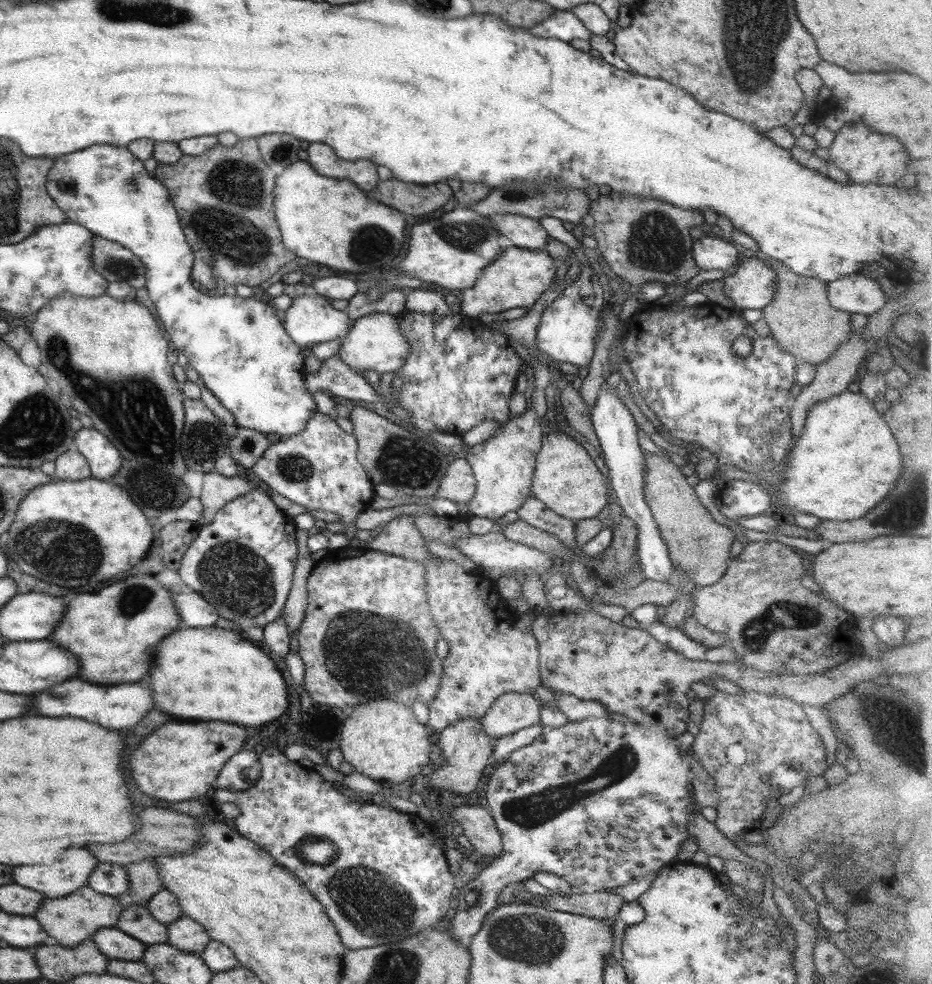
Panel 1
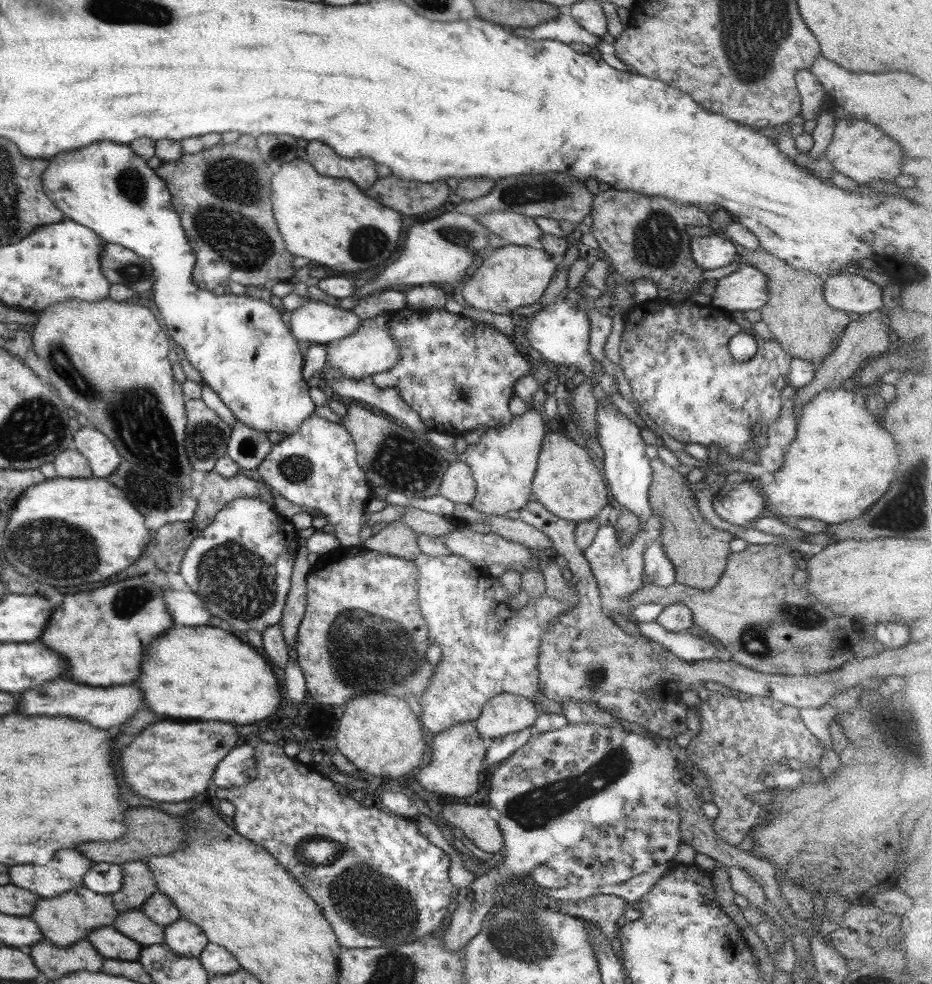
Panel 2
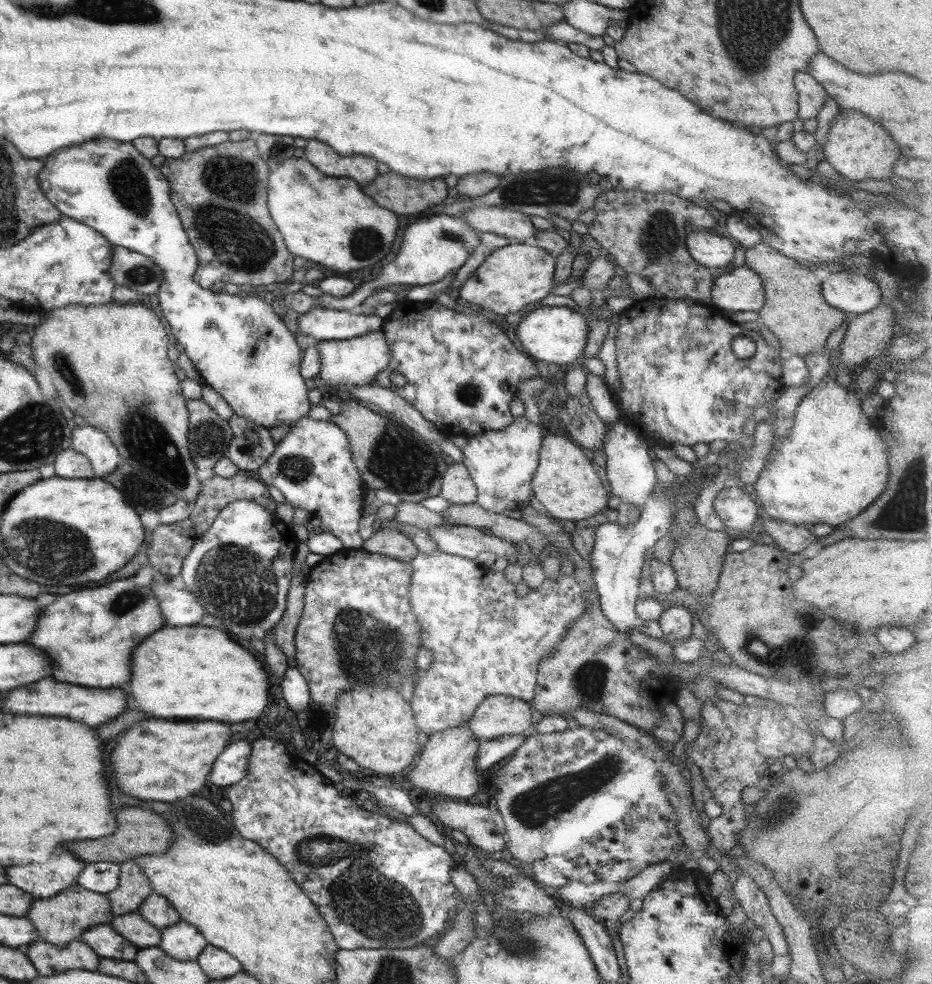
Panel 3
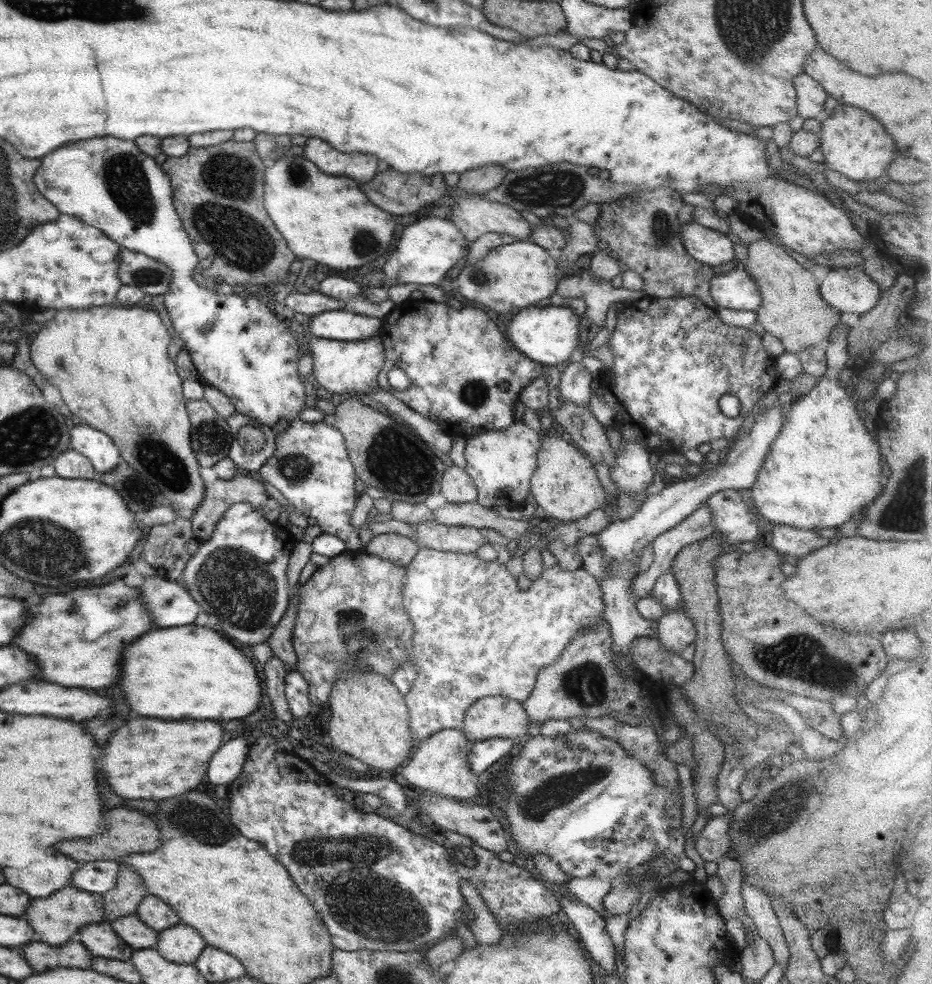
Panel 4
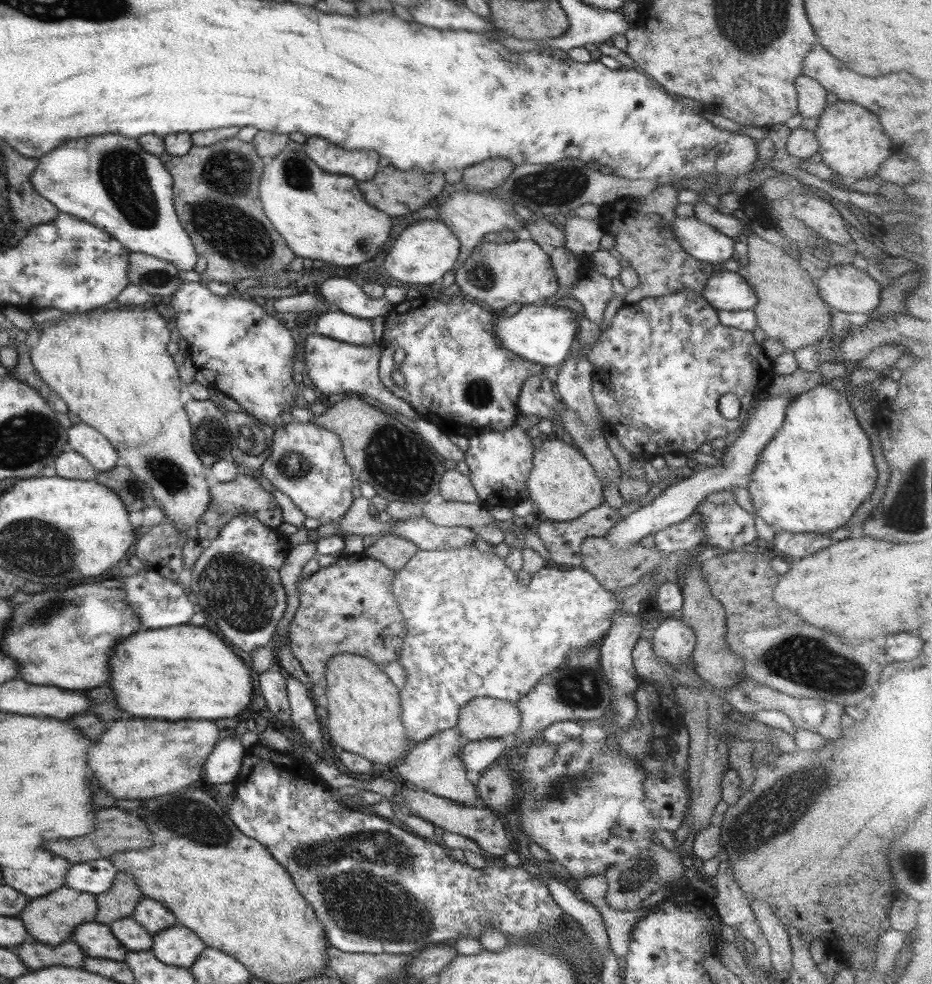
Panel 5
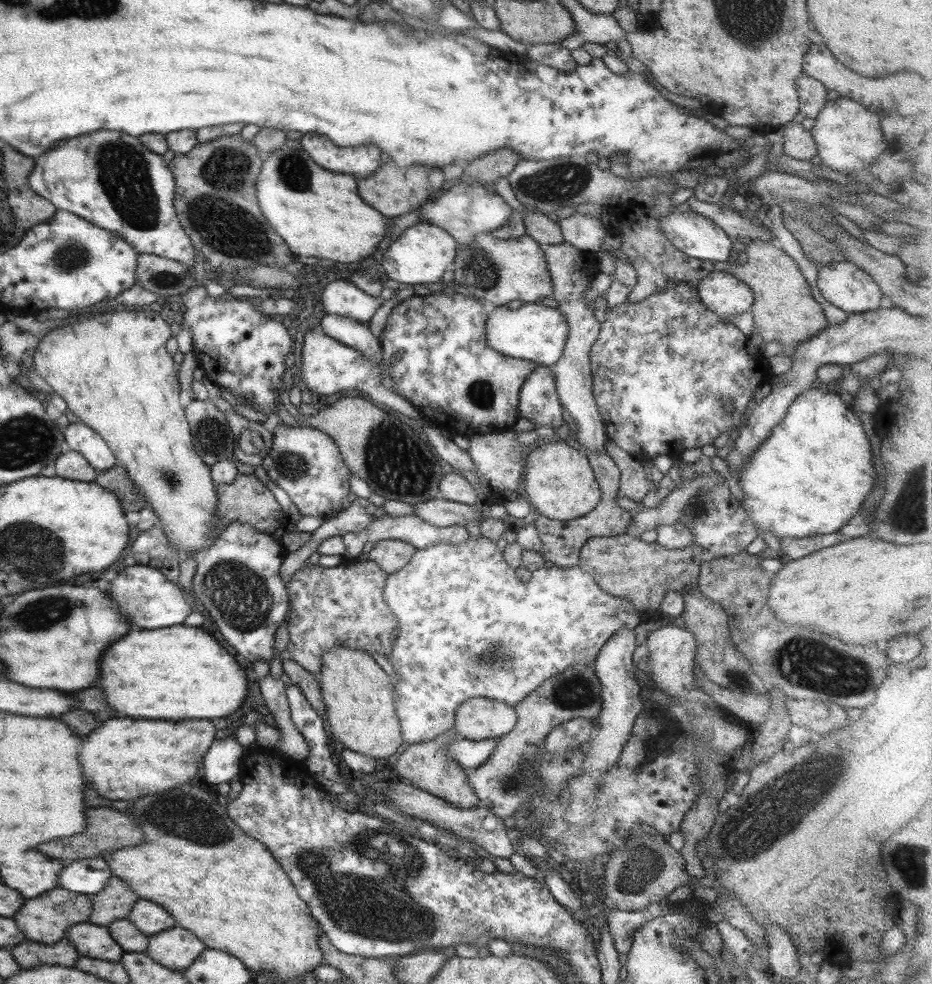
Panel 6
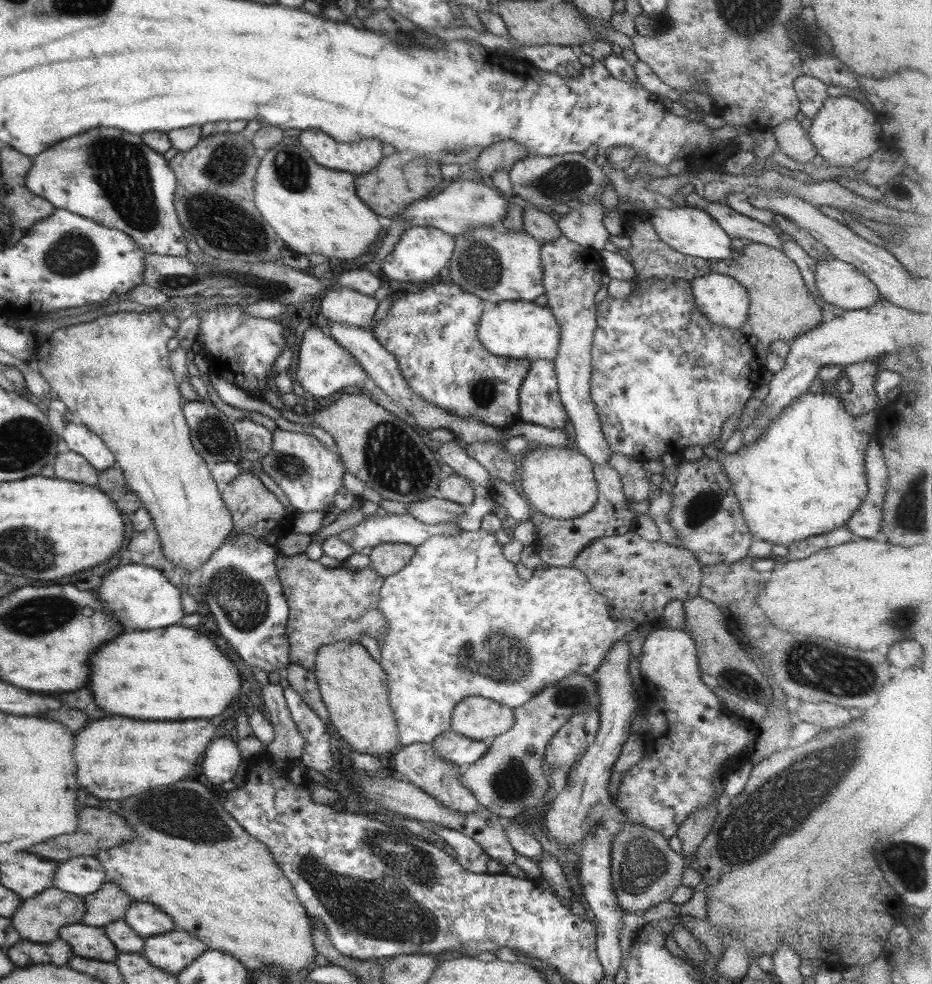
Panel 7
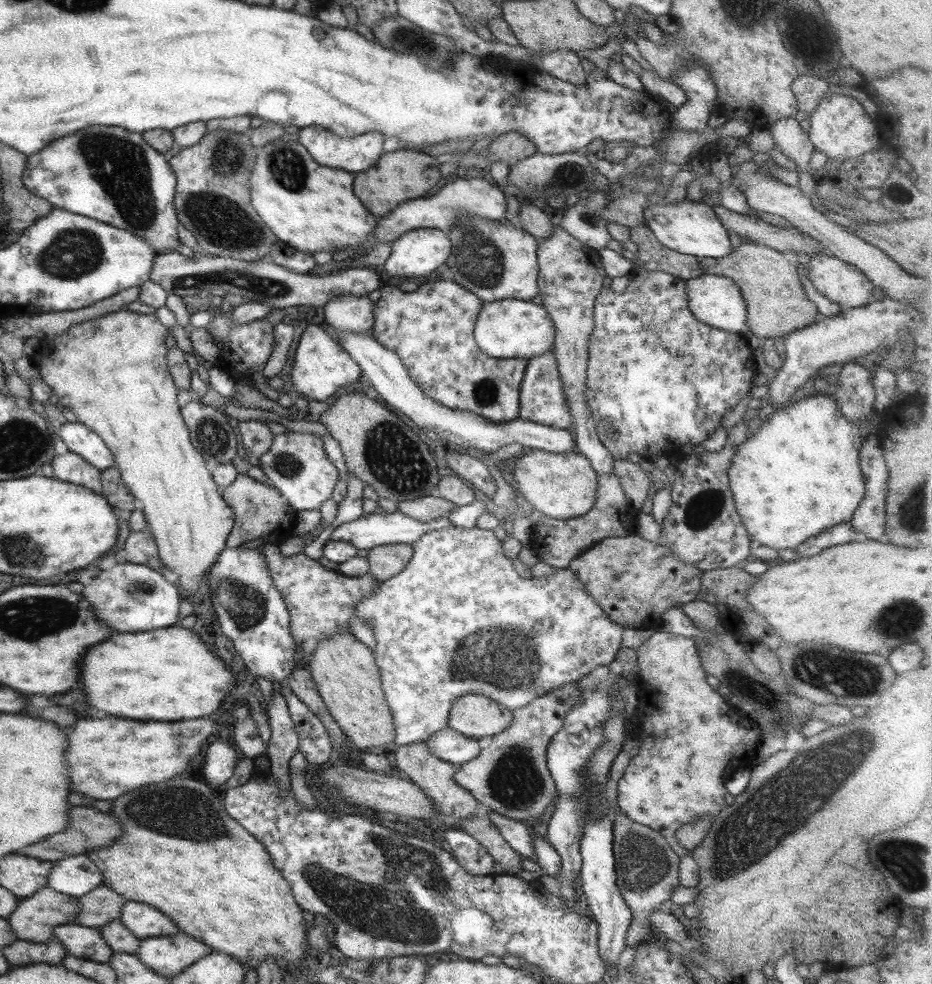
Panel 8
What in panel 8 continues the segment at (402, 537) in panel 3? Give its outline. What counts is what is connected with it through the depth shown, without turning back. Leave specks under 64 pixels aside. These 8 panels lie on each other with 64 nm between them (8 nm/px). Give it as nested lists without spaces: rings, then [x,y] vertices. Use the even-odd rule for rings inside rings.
[[[412,545],[376,546],[367,556],[369,571],[378,582],[384,582],[401,573],[410,563],[414,550]]]

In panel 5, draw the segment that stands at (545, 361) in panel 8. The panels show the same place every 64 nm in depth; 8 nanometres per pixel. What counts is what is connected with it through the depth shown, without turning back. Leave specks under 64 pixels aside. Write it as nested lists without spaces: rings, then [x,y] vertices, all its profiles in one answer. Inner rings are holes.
[[[542,373],[535,374],[526,379],[522,385],[517,407],[523,414],[534,414],[540,419],[548,418],[552,422],[554,416],[554,407],[556,405],[556,396],[550,379]]]

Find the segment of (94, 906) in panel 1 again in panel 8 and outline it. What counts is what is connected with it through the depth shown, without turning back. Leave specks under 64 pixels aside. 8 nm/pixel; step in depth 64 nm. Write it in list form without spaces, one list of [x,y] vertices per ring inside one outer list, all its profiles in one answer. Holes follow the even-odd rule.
[[[50,886],[41,888],[32,897],[21,899],[20,902],[22,904],[17,906],[14,918],[8,918],[8,922],[18,939],[33,943],[51,940],[55,936],[53,930],[56,926],[74,923],[82,910],[79,897],[58,892]]]

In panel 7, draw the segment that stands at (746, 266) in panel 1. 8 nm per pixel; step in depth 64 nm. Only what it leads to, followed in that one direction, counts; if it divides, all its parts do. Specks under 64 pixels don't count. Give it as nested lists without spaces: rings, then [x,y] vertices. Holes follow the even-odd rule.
[[[710,272],[692,280],[691,290],[708,322],[739,329],[748,321],[751,300],[747,290],[735,278]]]

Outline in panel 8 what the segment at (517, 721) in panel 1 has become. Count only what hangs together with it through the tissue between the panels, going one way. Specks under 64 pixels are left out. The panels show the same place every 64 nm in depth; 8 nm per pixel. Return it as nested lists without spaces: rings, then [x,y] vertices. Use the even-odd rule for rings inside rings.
[[[466,694],[451,708],[449,727],[471,739],[496,736],[513,722],[513,711],[484,695]]]

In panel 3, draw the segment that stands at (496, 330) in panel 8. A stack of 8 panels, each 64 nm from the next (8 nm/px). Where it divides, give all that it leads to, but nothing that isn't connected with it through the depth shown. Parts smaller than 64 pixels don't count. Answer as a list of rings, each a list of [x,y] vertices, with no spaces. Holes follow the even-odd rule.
[[[543,306],[530,312],[527,316],[520,319],[520,323],[514,328],[515,334],[517,334],[519,340],[523,344],[523,348],[526,350],[526,354],[534,360],[544,360],[547,364],[575,364],[576,360],[583,356],[584,348],[586,348],[588,337],[587,320],[578,314],[568,306]]]

